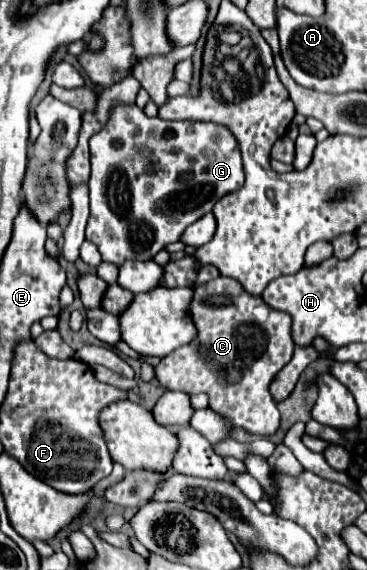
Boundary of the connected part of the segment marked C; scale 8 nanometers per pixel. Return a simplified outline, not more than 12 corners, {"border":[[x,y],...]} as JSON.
{"border":[[229,277],[195,287],[197,337],[153,369],[233,427],[273,435],[291,317]]}

